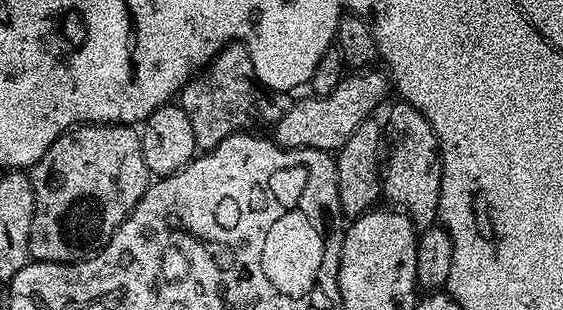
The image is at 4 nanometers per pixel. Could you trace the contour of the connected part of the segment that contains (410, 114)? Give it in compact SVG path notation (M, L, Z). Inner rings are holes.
M396 101L388 119L392 122L393 129L400 134L401 143L393 149L389 159L387 156L386 166L382 171L383 198L385 200L388 198L392 202L389 204L395 205L401 212L406 213L413 224L427 224L431 220L428 218L431 215L433 218L437 214L436 199L440 195L440 142L432 126L426 121L426 117L422 117L422 113L418 113L418 109L414 109L409 103Z

